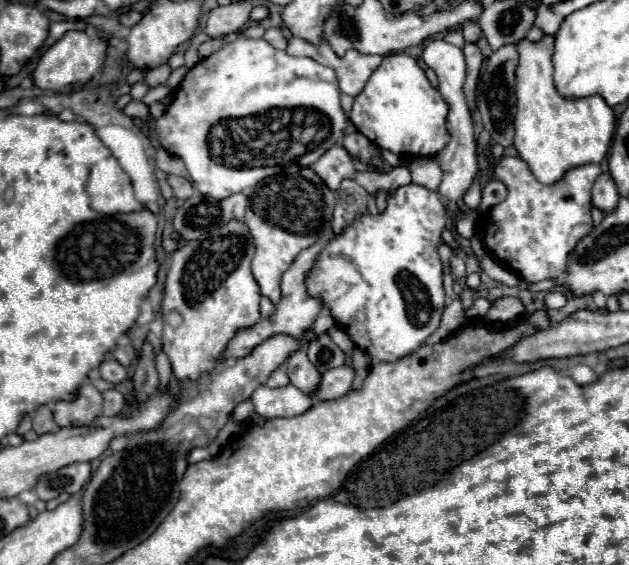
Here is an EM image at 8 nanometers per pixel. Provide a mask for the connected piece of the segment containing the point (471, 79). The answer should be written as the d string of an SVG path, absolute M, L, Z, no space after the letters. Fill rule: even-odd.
M466 44L464 46L464 56L466 56L466 82L464 82L464 92L470 110L474 110L474 90L476 90L476 80L482 68L482 52L476 44Z

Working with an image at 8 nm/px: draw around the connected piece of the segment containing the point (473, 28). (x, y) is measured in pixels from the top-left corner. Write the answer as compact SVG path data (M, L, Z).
M468 20L464 26L462 26L462 34L464 34L464 38L466 38L466 42L476 42L478 38L480 38L480 26L478 26L478 22L474 22L474 20Z

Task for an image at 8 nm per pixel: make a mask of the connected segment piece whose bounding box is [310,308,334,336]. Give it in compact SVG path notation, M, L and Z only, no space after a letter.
M324 308L324 310L318 314L318 318L314 320L314 324L310 326L310 332L312 332L314 336L320 336L322 332L326 332L326 330L332 328L332 326L334 326L334 320L332 320L330 312Z

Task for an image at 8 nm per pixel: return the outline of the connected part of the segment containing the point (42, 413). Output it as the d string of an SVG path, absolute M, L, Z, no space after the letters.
M40 406L36 412L32 412L32 428L36 430L36 434L46 434L46 432L58 430L58 424L52 418L50 406Z

